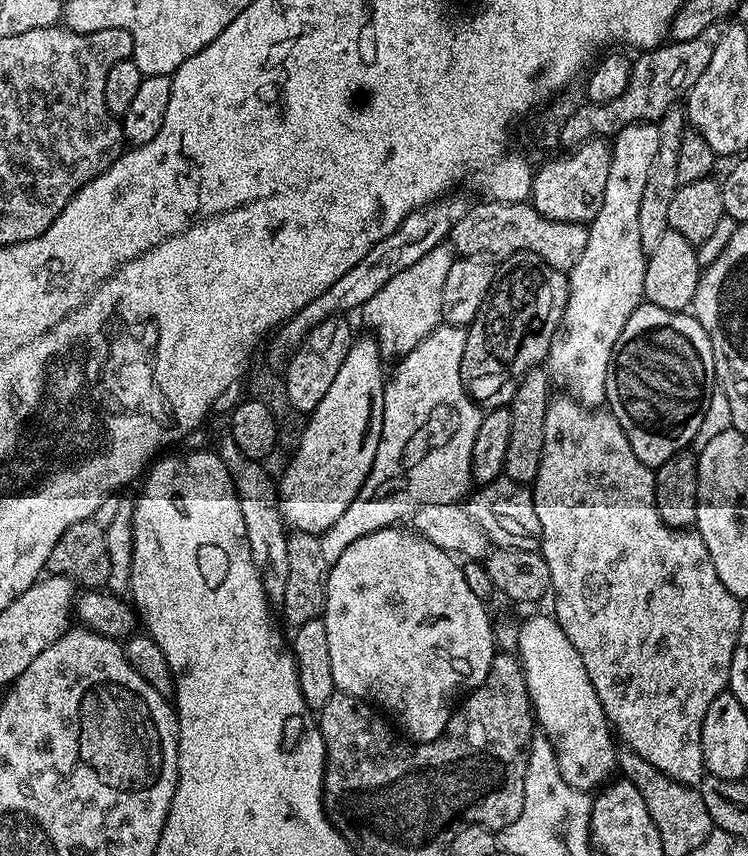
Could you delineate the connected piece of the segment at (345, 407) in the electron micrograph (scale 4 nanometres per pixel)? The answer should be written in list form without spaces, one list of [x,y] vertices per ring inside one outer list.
[[[356,338],[348,345],[348,353],[342,366],[338,366],[338,374],[335,375],[330,390],[326,390],[322,402],[318,402],[318,406],[307,417],[308,425],[300,436],[300,445],[297,446],[296,453],[293,454],[292,461],[284,472],[284,484],[282,480],[278,491],[280,513],[289,529],[319,534],[334,526],[334,522],[342,518],[346,506],[354,502],[358,490],[362,490],[370,474],[370,466],[374,466],[374,454],[378,450],[382,434],[382,411],[372,412],[372,404],[383,405],[386,372],[380,369],[382,357],[375,339],[367,339]]]

